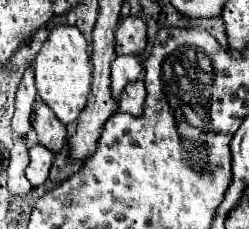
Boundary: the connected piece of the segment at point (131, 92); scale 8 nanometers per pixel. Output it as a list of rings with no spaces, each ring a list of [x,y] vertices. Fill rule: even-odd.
[[[140,78],[130,82],[118,98],[118,110],[128,112],[132,116],[140,116],[144,110],[144,94],[146,94],[146,90],[144,90],[144,82]]]

